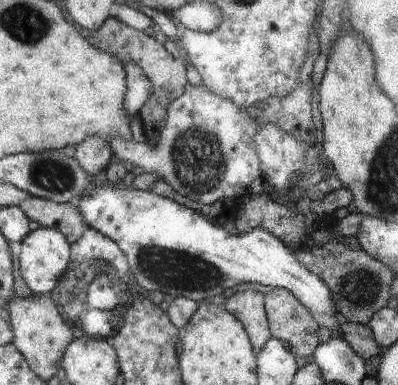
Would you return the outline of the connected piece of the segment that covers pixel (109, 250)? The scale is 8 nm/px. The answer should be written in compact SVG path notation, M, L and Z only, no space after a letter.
M88 227L81 239L72 245L74 259L84 261L88 259L104 259L110 263L110 267L116 269L117 277L125 278L130 267L126 255L111 238L96 232Z

